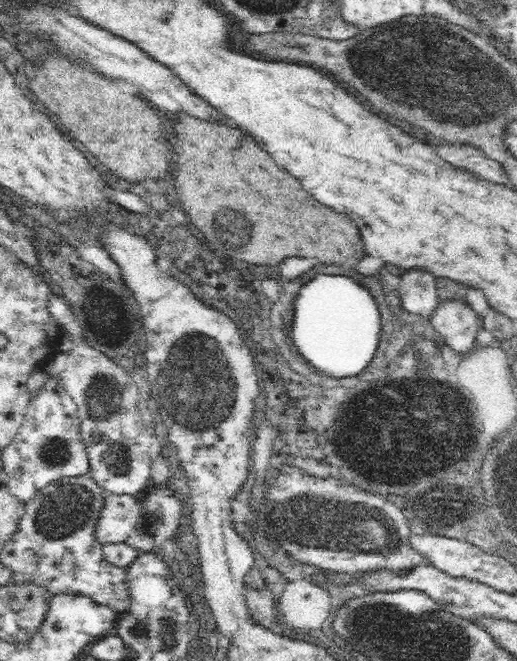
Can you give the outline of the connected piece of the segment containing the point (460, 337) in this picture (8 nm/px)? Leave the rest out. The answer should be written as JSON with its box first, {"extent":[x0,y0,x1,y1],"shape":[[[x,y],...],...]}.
{"extent":[431,300,481,355],"shape":[[[454,300],[439,305],[431,323],[453,351],[466,355],[477,349],[476,336],[481,329],[481,318],[466,301]]]}

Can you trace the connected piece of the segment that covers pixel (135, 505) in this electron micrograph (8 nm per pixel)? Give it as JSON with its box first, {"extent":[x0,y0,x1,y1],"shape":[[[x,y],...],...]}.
{"extent":[93,491,141,545],"shape":[[[104,491],[101,509],[93,533],[101,545],[125,541],[135,531],[141,516],[140,502],[128,494],[114,495]]]}

